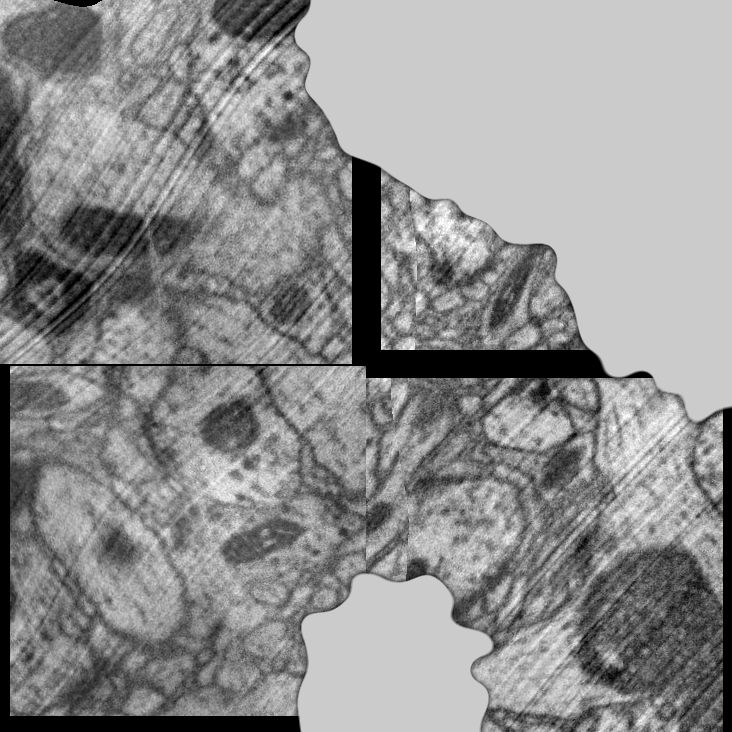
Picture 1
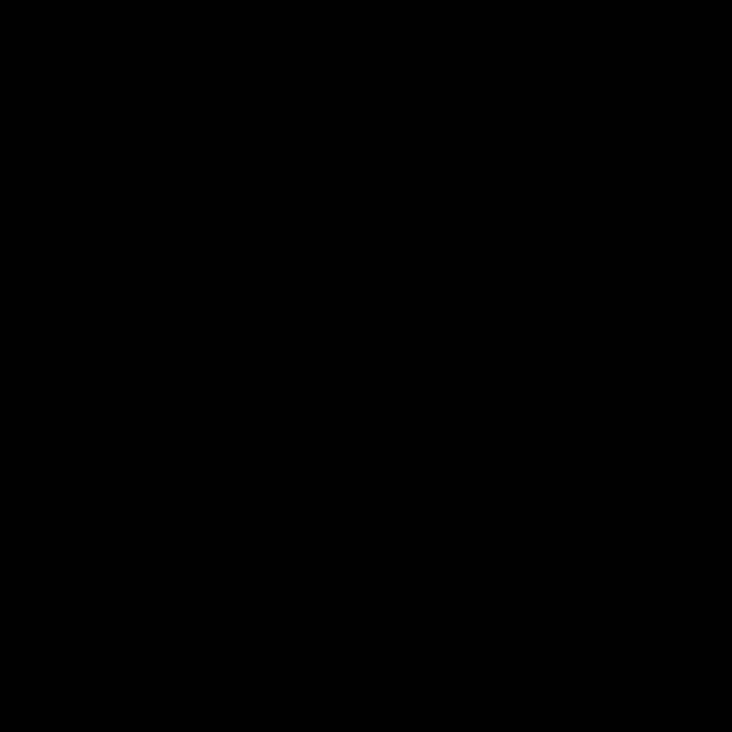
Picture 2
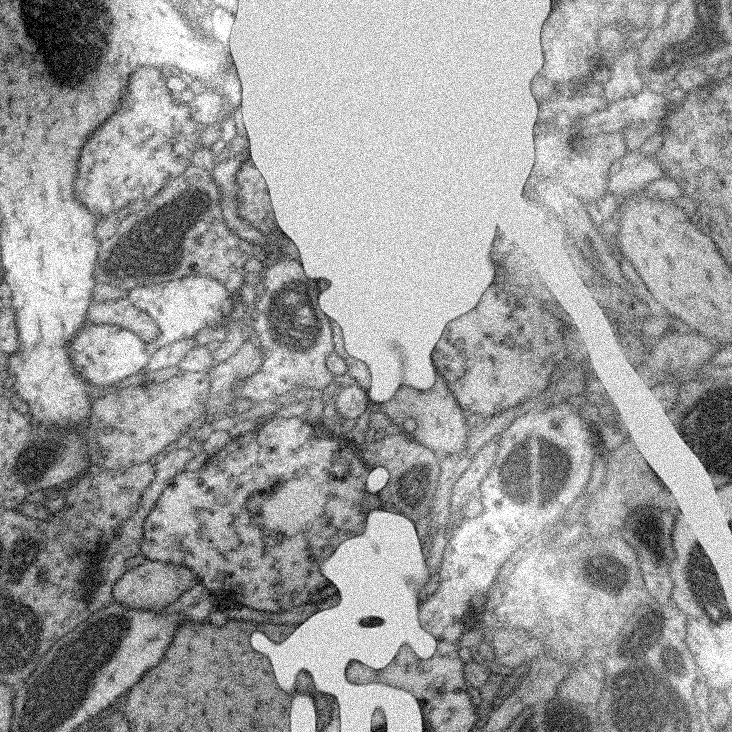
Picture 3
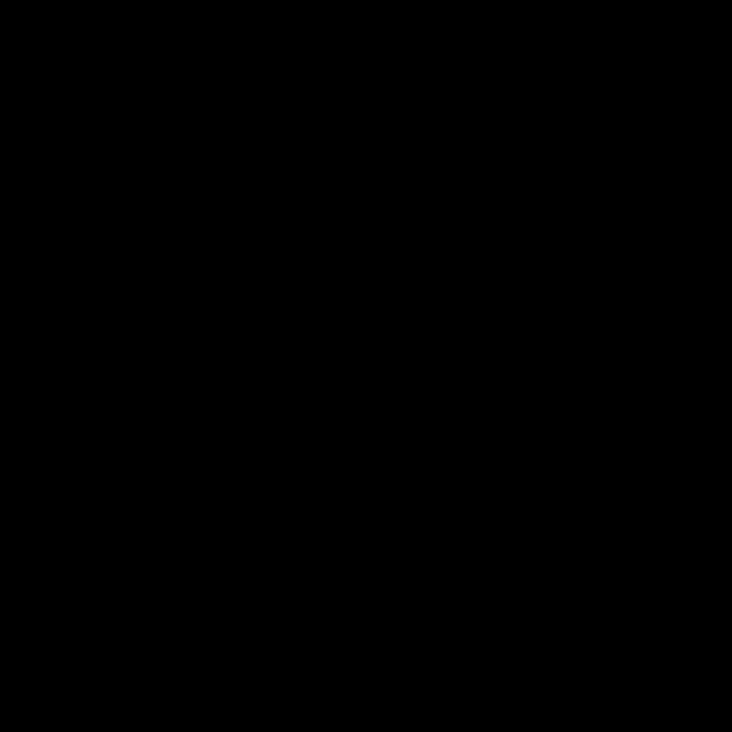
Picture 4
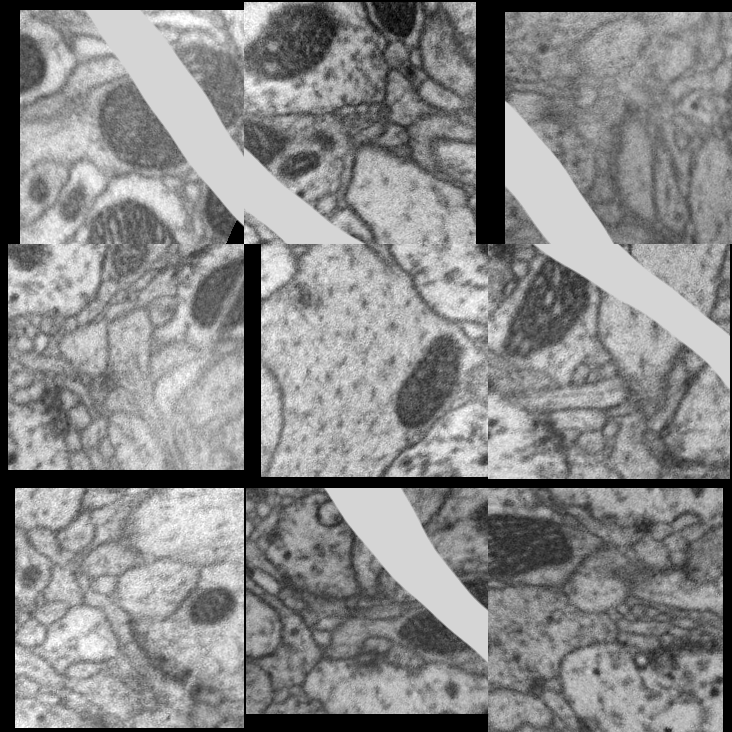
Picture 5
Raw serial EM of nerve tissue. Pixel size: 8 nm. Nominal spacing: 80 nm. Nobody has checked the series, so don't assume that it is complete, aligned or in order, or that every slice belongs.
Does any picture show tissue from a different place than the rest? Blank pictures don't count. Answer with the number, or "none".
none

